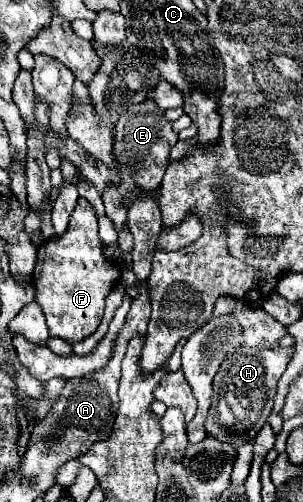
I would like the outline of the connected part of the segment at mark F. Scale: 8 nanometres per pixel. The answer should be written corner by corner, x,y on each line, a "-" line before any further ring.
85,198
77,200
65,234
47,240
37,252
33,284
37,302
45,312
49,334
67,342
79,342
93,334
101,322
105,298
119,282
121,268
103,256
103,242
97,232
97,216

